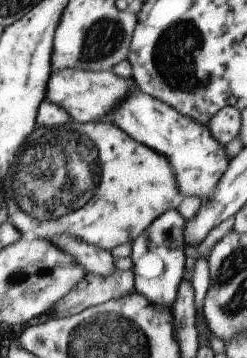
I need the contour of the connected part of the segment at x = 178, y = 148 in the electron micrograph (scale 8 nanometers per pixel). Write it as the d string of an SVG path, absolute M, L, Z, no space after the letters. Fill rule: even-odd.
M138 88L130 92L130 96L126 96L126 100L122 100L122 104L118 104L118 108L109 115L130 138L154 149L154 152L162 153L169 160L182 196L198 196L201 206L208 204L230 162L225 146L212 136L208 124L182 116L175 108Z

